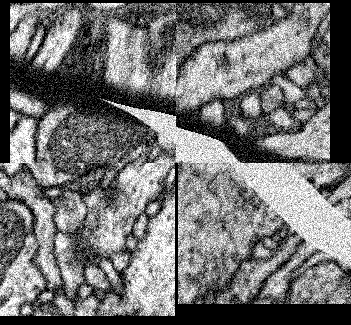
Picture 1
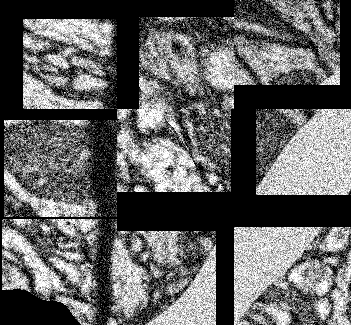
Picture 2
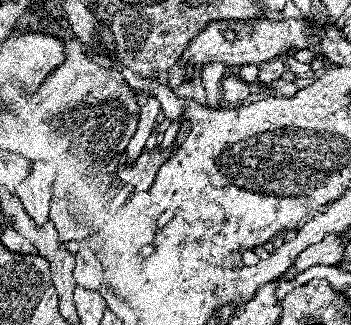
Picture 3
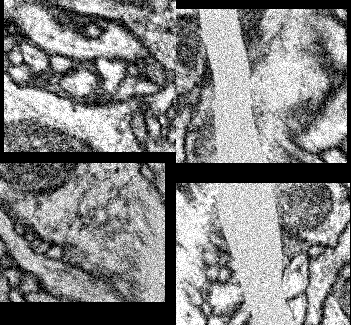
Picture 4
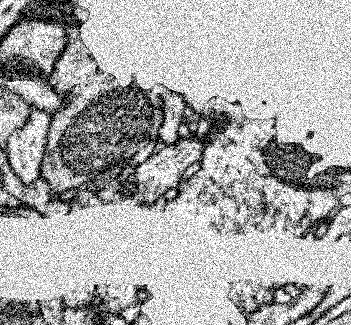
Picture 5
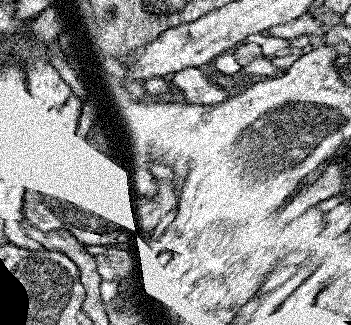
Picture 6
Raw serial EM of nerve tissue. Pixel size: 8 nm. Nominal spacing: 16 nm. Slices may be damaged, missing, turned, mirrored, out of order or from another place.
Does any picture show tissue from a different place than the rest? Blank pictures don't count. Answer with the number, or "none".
none

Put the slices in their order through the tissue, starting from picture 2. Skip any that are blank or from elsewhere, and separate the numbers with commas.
2, 6, 1, 5, 3, 4

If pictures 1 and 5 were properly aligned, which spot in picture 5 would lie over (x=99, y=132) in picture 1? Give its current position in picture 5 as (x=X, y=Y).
(x=105, y=130)

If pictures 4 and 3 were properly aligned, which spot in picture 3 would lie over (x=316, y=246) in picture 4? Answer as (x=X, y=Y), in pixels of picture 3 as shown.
(x=73, y=243)

